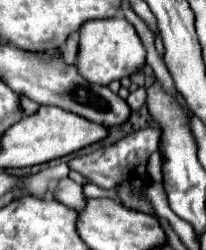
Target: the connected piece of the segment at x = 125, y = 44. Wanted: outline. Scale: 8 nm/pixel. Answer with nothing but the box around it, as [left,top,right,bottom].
[78,18,146,84]

